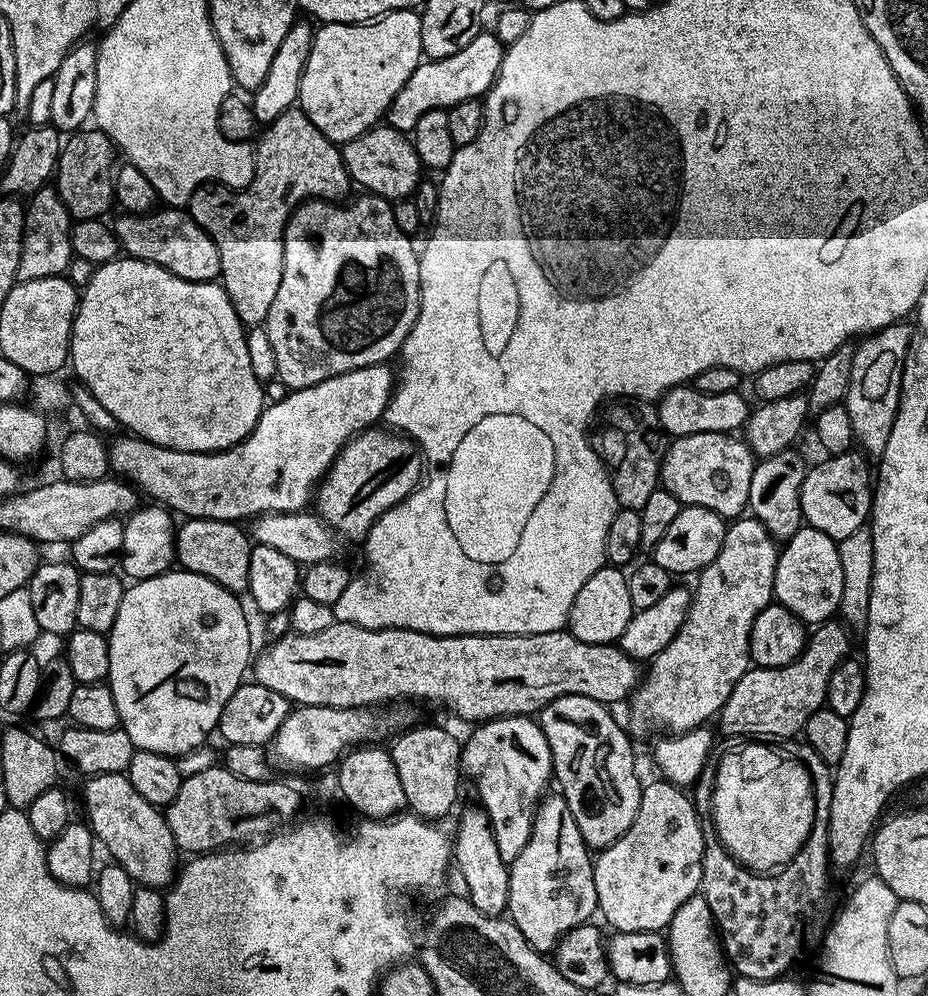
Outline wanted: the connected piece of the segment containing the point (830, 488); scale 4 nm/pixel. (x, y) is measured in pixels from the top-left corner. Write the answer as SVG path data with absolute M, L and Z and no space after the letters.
M853 450L837 456L828 456L824 458L821 464L815 465L813 463L809 467L800 491L800 515L807 527L822 530L822 534L826 534L832 540L839 542L850 538L850 534L854 534L854 530L863 528L869 523L874 495L874 472L873 469L872 472L868 469L867 462L869 463L859 451Z

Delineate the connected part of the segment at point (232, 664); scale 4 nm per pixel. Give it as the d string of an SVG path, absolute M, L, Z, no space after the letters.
M169 570L163 572L160 576L155 576L149 580L137 580L131 586L125 587L124 597L122 598L122 606L118 606L118 618L114 618L114 626L112 627L111 632L107 633L108 645L110 646L110 670L108 671L108 679L106 681L109 688L111 688L112 693L114 694L114 706L118 706L118 714L120 715L120 727L126 730L126 734L130 734L130 742L134 742L136 749L142 752L157 752L163 756L171 756L173 758L181 758L187 752L192 752L208 735L215 733L217 731L220 715L222 714L222 706L226 706L226 702L230 698L230 694L234 694L234 690L238 690L242 681L245 679L244 671L249 671L250 661L254 656L254 648L252 652L252 632L248 629L248 620L244 617L244 608L239 604L237 593L228 592L222 586L218 586L210 578L205 576L199 576L193 572L185 572L183 570Z

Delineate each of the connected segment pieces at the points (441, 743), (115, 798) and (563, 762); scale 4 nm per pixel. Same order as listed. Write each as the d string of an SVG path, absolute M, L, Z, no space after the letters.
M424 724L421 728L412 728L409 732L404 732L396 741L393 739L390 744L390 751L392 757L394 758L394 770L398 770L398 778L402 782L402 790L406 793L406 808L411 815L420 817L421 820L426 820L429 822L440 822L440 819L451 810L456 804L456 799L460 796L460 776L462 780L462 769L460 767L460 750L462 747L461 741L455 740L450 733L444 728L435 728L432 724Z
M125 773L91 776L84 784L86 820L99 845L123 866L133 883L159 890L169 887L178 874L180 851L163 811L138 794Z
M563 696L554 698L554 702L538 713L542 734L546 734L546 742L550 742L555 783L560 783L559 791L570 806L570 814L574 814L574 822L578 822L578 830L582 830L582 838L592 850L610 847L622 838L622 834L626 834L626 830L630 830L630 822L634 822L634 814L638 814L642 787L642 779L636 773L636 756L632 753L633 741L625 725L620 725L608 712L611 711L605 705L594 702L594 698Z

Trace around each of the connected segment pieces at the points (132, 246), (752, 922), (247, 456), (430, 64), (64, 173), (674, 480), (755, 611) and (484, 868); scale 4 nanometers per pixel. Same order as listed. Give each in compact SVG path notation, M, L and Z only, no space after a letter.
M164 206L147 214L120 214L116 224L114 223L114 231L125 257L148 260L190 282L206 284L219 277L218 246L214 246L214 238L210 238L210 234L206 234L206 230L202 230L202 226L194 222L187 210Z
M710 758L690 788L692 805L700 815L700 825L704 831L699 895L706 898L706 906L710 906L712 917L716 919L724 954L735 975L745 980L779 980L791 973L788 971L804 952L804 943L811 936L819 937L830 920L828 907L832 904L834 865L828 858L828 819L832 780L816 778L812 781L816 817L802 850L783 868L765 874L738 863L716 837L716 827L712 821L715 777L716 760Z
M385 362L374 366L362 366L358 370L350 370L346 374L338 374L334 378L326 378L326 382L318 382L309 388L297 388L289 391L283 398L269 403L264 412L258 418L254 430L242 442L238 442L233 448L227 448L221 452L183 452L173 448L163 448L157 444L151 444L149 440L143 440L141 436L131 434L117 435L116 441L108 444L108 466L119 479L129 483L133 488L139 490L145 497L153 496L157 505L163 506L181 517L194 520L231 520L233 522L244 522L249 518L255 518L267 512L299 512L309 507L314 493L321 480L330 470L330 466L338 458L338 454L346 447L349 440L358 432L365 432L368 428L379 425L384 419L384 411L388 403L392 401L392 389L396 387L398 376L391 363Z
M481 30L477 32L474 42L470 42L470 46L462 46L458 54L450 54L450 58L441 60L425 59L414 70L414 74L406 78L406 86L394 94L394 102L390 102L386 113L387 127L411 134L418 118L430 110L447 110L458 106L458 102L487 97L492 83L500 73L505 51L505 45L496 37L495 31Z
M81 130L67 137L66 143L60 149L60 160L56 163L54 187L60 195L60 201L66 206L68 215L73 221L98 220L107 217L108 207L114 204L114 169L117 167L118 152L112 140L99 130Z
M727 432L690 434L689 436L675 437L671 443L665 447L662 459L659 461L660 484L667 492L674 494L674 498L678 498L681 505L714 510L725 518L739 517L743 513L740 511L745 511L748 508L750 478L754 478L754 470L758 460L739 435Z
M754 518L744 519L733 519L725 527L722 550L718 558L714 558L714 562L710 562L710 566L703 568L695 577L696 588L694 587L692 592L692 605L686 614L686 622L682 622L682 630L674 634L666 650L652 657L640 683L636 685L636 691L630 697L632 713L628 716L629 721L627 720L633 737L679 734L707 725L708 719L711 716L713 719L726 702L726 698L730 698L738 678L742 678L742 674L748 671L752 623L762 609L774 600L772 591L778 544L768 533L766 526L762 526L762 522Z
M479 807L468 808L460 816L454 832L454 866L462 870L466 877L468 901L482 914L487 916L504 916L508 911L508 895L510 894L509 861L498 854L498 846L494 842L494 830L488 817Z

